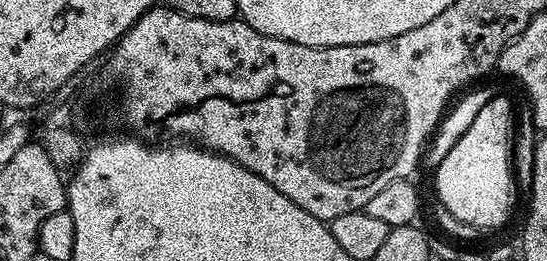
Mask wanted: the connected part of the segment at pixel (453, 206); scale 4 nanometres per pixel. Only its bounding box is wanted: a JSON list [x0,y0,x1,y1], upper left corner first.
[437,97,513,231]

